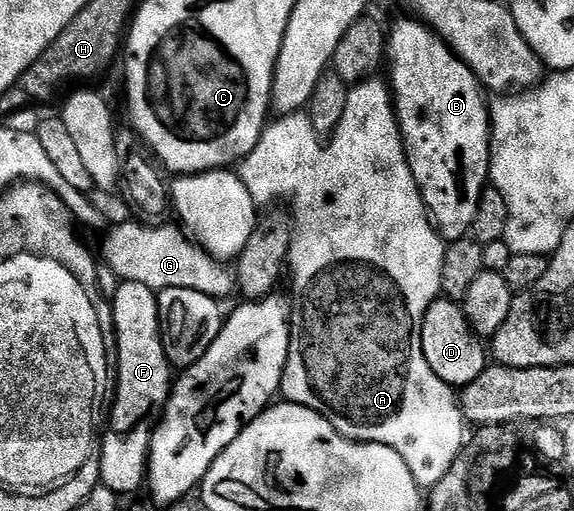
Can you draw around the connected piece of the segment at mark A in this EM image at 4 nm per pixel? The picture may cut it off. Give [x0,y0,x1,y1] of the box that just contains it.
[239,76,467,488]

